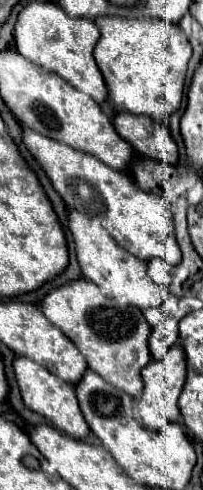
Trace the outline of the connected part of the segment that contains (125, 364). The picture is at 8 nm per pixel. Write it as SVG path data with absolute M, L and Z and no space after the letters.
M75 279L47 293L41 301L41 311L73 341L73 345L87 359L91 371L131 397L137 397L143 391L141 369L151 361L151 327L141 309L131 305L121 307L115 299L103 297L95 283L89 283L87 279Z

